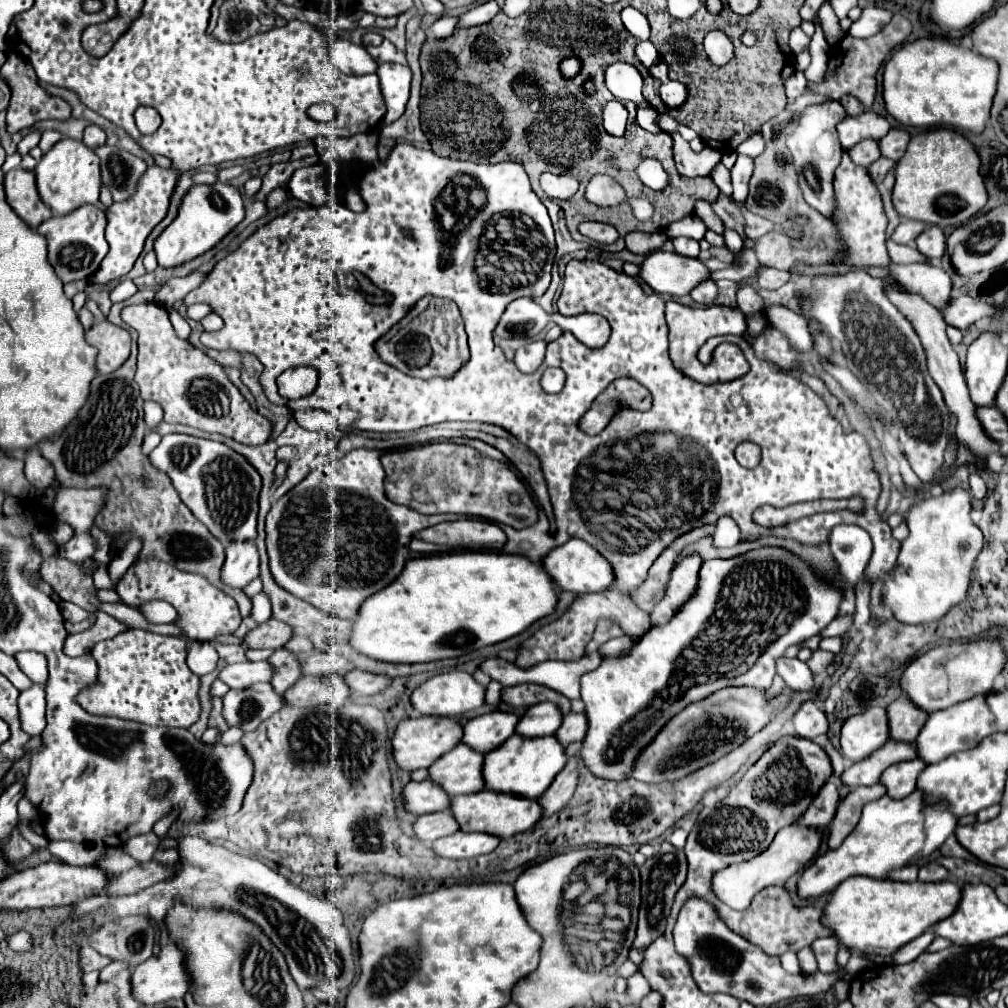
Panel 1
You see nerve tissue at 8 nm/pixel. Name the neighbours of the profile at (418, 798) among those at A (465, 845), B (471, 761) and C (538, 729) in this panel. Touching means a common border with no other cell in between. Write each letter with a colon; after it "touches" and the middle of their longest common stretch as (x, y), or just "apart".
A: apart
B: touches (440, 786)
C: apart

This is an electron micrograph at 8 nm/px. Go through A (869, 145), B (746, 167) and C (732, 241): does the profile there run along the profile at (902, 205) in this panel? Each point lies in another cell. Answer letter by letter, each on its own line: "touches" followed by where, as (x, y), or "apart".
A: apart
B: apart
C: apart

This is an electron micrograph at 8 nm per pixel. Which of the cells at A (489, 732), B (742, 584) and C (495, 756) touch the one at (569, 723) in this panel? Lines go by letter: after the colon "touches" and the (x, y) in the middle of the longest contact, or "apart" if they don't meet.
A: apart
B: touches (587, 725)
C: touches (559, 740)

